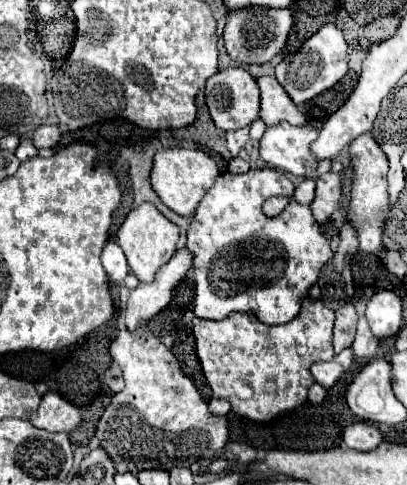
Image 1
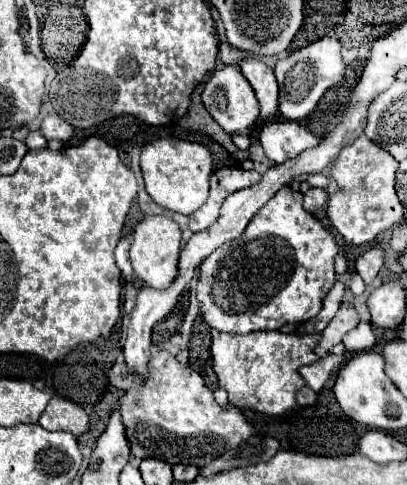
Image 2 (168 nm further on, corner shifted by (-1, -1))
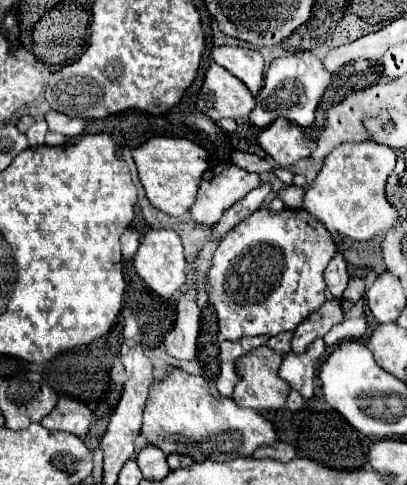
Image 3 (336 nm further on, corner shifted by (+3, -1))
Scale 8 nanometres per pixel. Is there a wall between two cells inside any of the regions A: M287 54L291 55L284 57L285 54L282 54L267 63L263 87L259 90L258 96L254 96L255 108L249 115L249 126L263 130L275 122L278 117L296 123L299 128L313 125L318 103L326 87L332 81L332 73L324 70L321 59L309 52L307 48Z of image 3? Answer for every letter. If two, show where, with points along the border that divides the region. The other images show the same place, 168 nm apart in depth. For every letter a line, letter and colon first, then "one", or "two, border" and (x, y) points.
A: one

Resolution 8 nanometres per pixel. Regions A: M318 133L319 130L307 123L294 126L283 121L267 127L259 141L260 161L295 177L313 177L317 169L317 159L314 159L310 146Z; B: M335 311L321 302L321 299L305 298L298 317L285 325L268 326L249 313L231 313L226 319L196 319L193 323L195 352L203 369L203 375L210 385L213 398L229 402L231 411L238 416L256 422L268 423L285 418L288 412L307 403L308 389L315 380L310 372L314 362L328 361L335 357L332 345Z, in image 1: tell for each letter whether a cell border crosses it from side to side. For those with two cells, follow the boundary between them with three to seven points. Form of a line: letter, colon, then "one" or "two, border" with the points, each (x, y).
A: one
B: one

